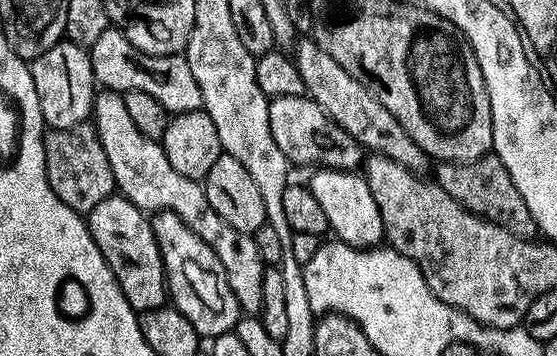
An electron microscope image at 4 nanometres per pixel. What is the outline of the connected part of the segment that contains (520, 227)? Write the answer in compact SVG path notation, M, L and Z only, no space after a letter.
M488 154L460 164L444 160L434 165L433 179L441 186L441 190L445 190L445 194L449 194L449 198L475 216L509 230L509 234L517 234L517 238L522 240L536 239L539 232L537 222L533 214L529 214L529 206L525 206L521 190L513 186L513 178L509 178L509 170L505 170L505 162L501 162L499 156Z

